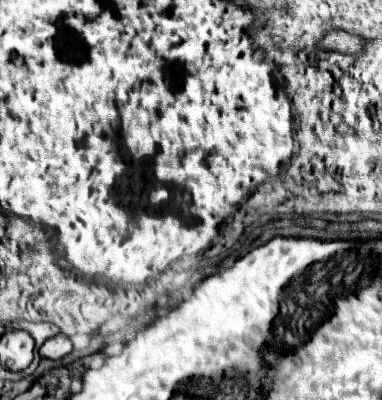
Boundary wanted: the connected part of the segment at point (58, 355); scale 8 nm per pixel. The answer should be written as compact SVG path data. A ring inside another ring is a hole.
M58 333L56 337L50 337L42 347L40 347L40 355L46 359L62 359L64 355L68 355L72 351L72 341Z

